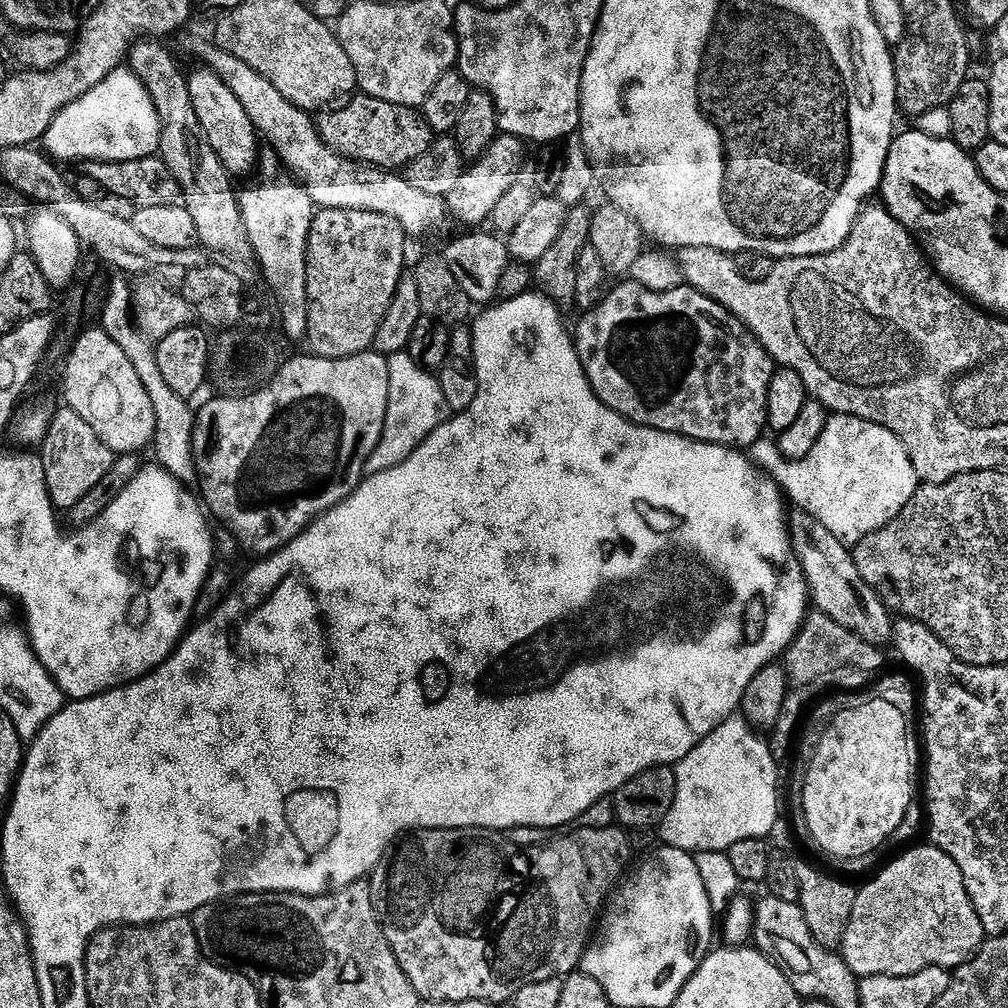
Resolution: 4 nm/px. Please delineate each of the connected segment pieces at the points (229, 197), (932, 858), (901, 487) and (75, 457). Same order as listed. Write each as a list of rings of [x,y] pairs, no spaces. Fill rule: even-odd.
[[[152,38],[141,39],[126,60],[127,67],[147,85],[163,121],[158,156],[164,161],[167,175],[180,183],[180,192],[184,195],[182,203],[194,217],[194,226],[198,226],[197,241],[205,244],[209,253],[219,254],[225,261],[252,260],[253,249],[240,213],[238,190],[232,186],[233,173],[228,171],[204,136],[198,114],[194,114],[194,106],[190,102],[185,73],[180,73],[175,58],[160,44]]]
[[[927,847],[912,848],[902,853],[897,860],[890,861],[864,889],[861,887],[857,891],[853,912],[838,947],[840,956],[856,977],[905,976],[930,966],[955,970],[980,951],[986,939],[984,927],[966,890],[962,870],[958,870],[942,849]]]
[[[829,415],[814,448],[795,462],[792,477],[783,481],[783,491],[843,542],[855,542],[885,528],[910,502],[918,487],[916,471],[902,442],[890,430],[857,416]]]
[[[64,406],[61,409],[60,413],[57,411],[53,415],[52,425],[38,455],[44,462],[51,507],[69,510],[110,473],[114,453],[106,446],[106,442],[102,442],[102,438],[98,438],[98,434],[94,434],[94,430],[90,430],[90,426],[86,426],[86,422],[82,422],[82,418],[78,418],[78,414],[74,414],[72,408]]]

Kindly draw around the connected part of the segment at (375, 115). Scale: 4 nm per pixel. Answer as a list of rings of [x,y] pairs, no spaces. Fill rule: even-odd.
[[[359,98],[345,108],[337,107],[332,117],[322,124],[322,136],[333,148],[347,157],[355,157],[368,166],[381,170],[391,169],[391,164],[407,166],[420,156],[427,154],[434,143],[432,127],[428,125],[423,115],[414,108],[398,109],[394,104],[381,100]],[[400,115],[400,136],[393,140],[383,140],[376,128],[392,128],[396,124],[395,116]]]

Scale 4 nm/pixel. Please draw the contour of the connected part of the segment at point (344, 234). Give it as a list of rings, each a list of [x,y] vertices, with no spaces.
[[[320,208],[313,218],[308,242],[308,308],[310,328],[330,347],[336,356],[353,356],[373,347],[375,335],[395,298],[404,267],[406,233],[396,221],[377,212]]]

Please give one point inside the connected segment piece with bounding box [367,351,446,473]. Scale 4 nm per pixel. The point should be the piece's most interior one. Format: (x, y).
(416, 406)

